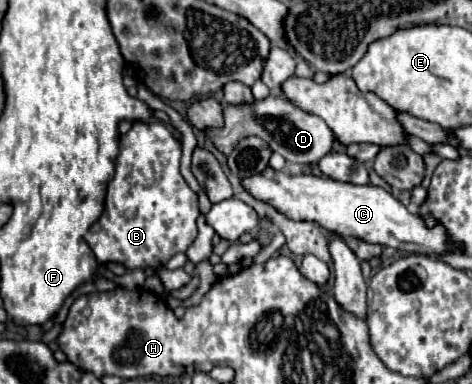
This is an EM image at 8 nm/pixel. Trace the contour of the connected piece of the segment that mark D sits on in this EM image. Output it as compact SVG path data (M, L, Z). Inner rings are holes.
M270 93L266 99L260 99L254 103L242 103L242 105L226 105L224 103L222 115L224 115L224 125L204 129L204 133L214 143L214 147L218 151L222 151L224 155L230 155L240 139L244 139L248 135L256 135L256 137L264 139L272 147L272 151L280 153L286 161L316 163L326 153L330 153L332 143L334 143L332 131L320 117L294 107L280 93Z

